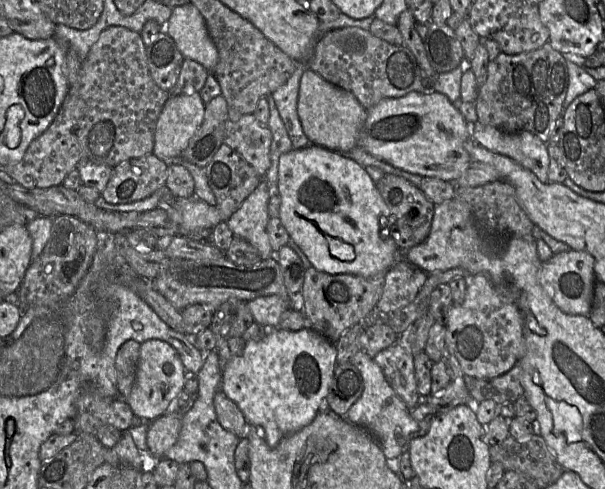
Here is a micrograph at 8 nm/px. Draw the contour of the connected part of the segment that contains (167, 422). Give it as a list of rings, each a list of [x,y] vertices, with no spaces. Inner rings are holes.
[[[167,412],[147,422],[147,449],[157,459],[163,459],[166,452],[176,443],[182,426],[182,415],[186,412]]]

